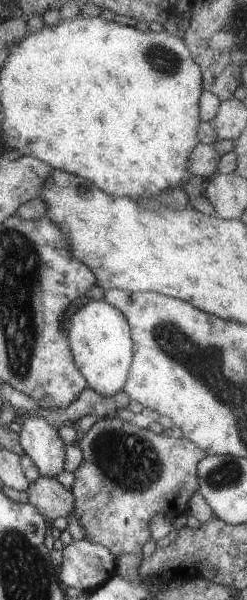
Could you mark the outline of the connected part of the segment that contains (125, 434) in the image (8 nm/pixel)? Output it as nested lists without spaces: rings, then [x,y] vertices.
[[[110,415],[95,421],[85,433],[77,434],[79,437],[75,444],[81,449],[82,459],[73,473],[75,479],[70,490],[77,521],[85,532],[84,539],[103,545],[115,558],[123,553],[137,553],[150,537],[147,523],[153,515],[162,513],[173,520],[176,515],[186,513],[187,499],[198,490],[195,467],[206,455],[191,441],[156,435]]]

